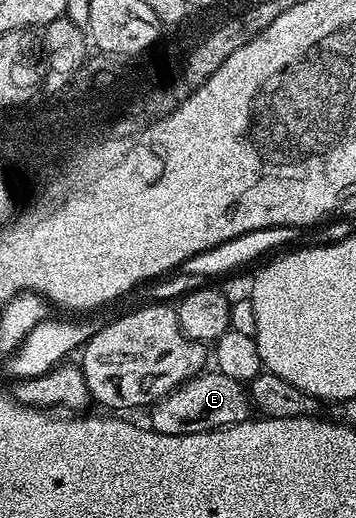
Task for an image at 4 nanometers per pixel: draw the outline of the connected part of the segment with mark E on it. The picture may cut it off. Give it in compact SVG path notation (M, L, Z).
M205 369L200 375L179 384L170 395L152 404L148 426L159 433L186 435L233 427L251 418L251 400L246 384L224 376L219 370Z

